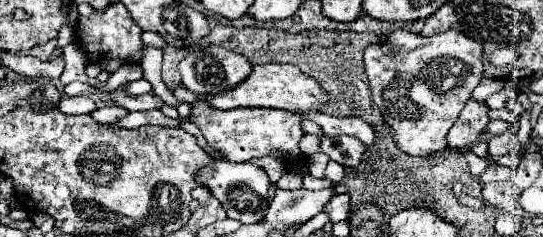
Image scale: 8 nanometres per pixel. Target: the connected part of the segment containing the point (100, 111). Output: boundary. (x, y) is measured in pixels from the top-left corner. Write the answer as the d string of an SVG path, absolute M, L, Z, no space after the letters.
M103 106L103 108L97 108L97 110L93 110L89 116L93 118L93 120L97 120L99 124L109 124L109 122L113 122L113 120L117 120L117 118L121 118L121 116L125 116L127 112L123 110L123 108L119 108L119 106Z

